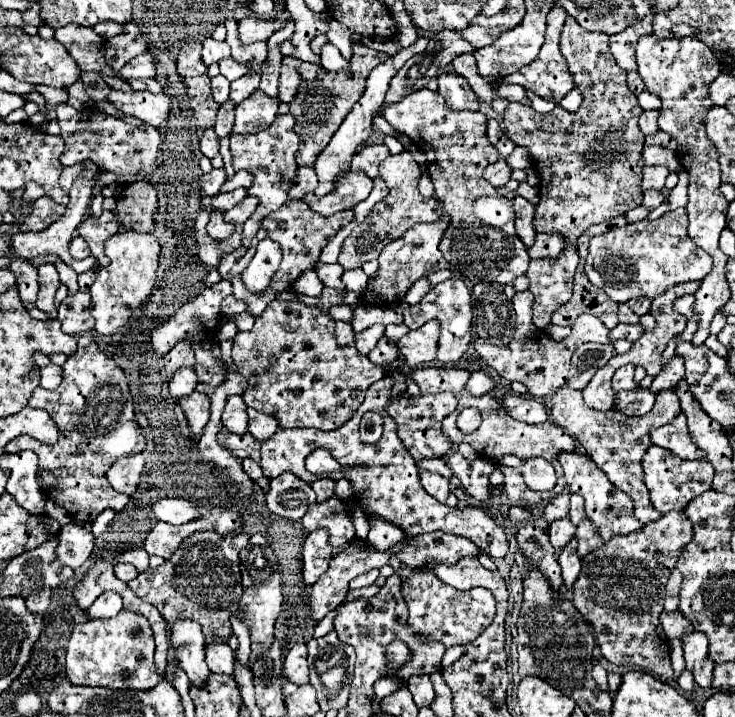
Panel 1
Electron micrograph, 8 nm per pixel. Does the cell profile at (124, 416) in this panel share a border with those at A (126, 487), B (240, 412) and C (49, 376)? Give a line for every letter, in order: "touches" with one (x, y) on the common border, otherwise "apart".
A: touches (110, 467)
B: apart
C: touches (57, 386)

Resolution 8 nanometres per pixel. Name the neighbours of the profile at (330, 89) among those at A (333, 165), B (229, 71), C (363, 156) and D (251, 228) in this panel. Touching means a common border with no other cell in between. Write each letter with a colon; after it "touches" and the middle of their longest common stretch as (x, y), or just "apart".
A: touches (348, 111)
B: apart
C: apart
D: touches (297, 135)

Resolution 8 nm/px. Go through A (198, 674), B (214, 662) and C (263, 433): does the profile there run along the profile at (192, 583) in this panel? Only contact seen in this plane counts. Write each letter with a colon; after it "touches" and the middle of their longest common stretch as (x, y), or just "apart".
A: touches (197, 623)
B: touches (216, 638)
C: apart

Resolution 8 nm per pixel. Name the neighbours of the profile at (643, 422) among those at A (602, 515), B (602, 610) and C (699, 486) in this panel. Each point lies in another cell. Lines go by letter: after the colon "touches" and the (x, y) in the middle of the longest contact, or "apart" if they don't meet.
A: touches (617, 487)
B: touches (653, 520)
C: touches (646, 485)

